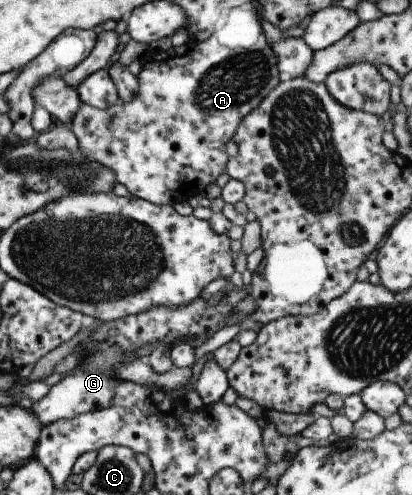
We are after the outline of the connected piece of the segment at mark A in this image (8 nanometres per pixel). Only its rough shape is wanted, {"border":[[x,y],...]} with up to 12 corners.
{"border":[[263,33],[140,59],[134,98],[82,103],[80,154],[172,206],[225,173],[277,85]]}

